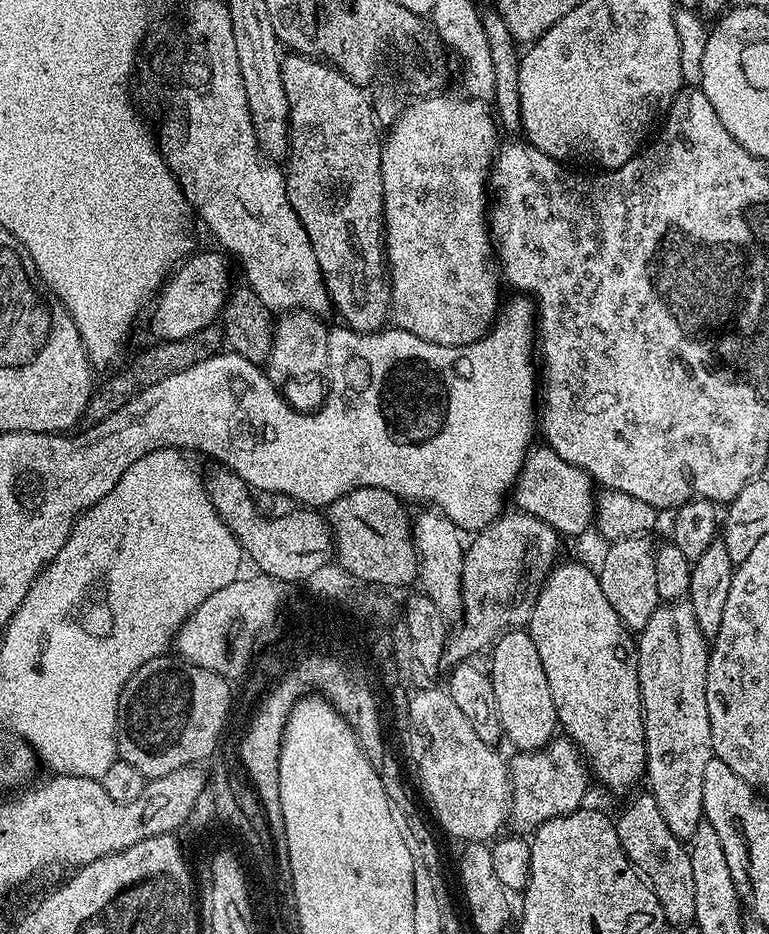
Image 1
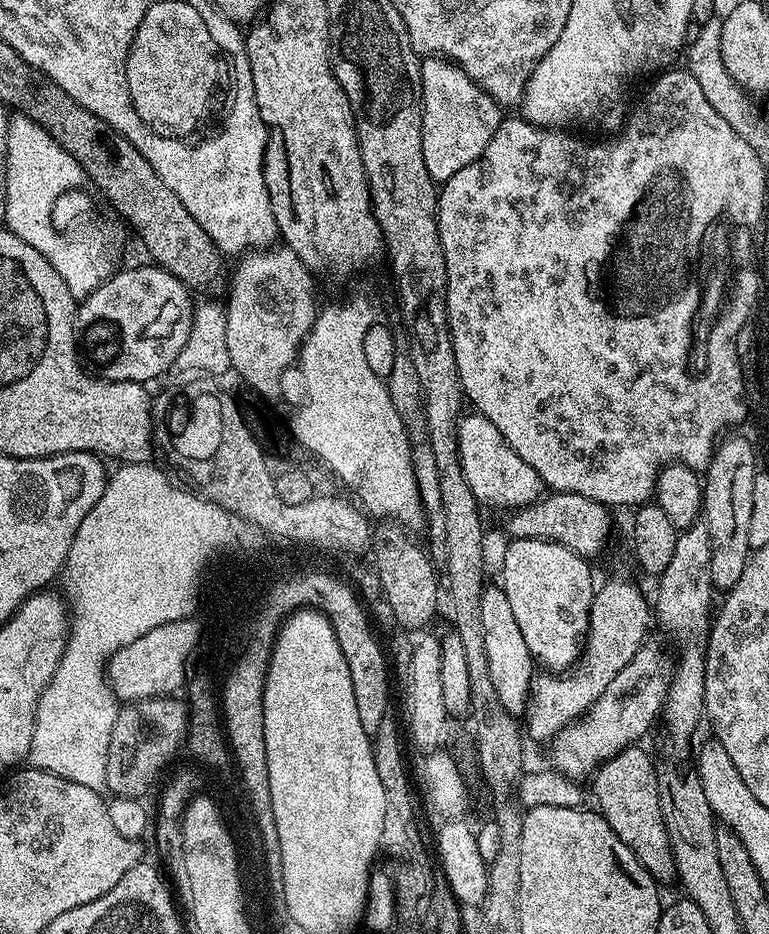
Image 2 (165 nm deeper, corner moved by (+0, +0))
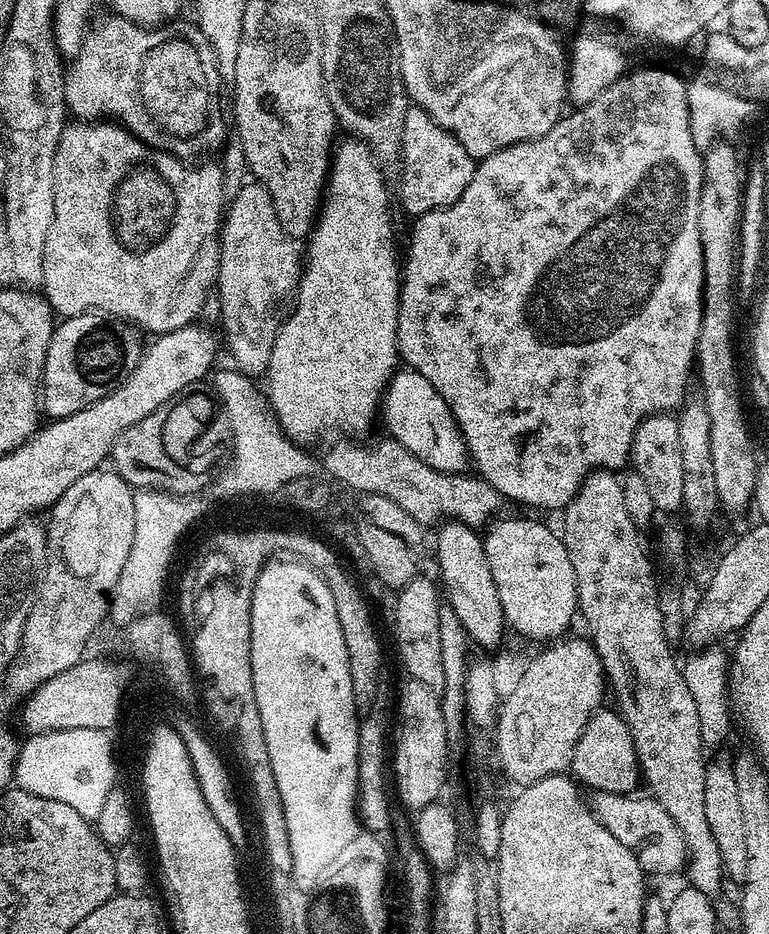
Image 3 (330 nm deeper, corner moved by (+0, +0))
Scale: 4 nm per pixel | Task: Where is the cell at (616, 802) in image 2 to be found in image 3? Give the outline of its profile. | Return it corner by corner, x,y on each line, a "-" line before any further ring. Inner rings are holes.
604,706
592,715
590,722
586,722
586,730
582,730
578,746
574,746
570,772
581,785
589,784
589,789
598,792
632,794
637,791
636,783
639,785
642,780
638,754
634,738
619,711
612,709
611,712
608,706

